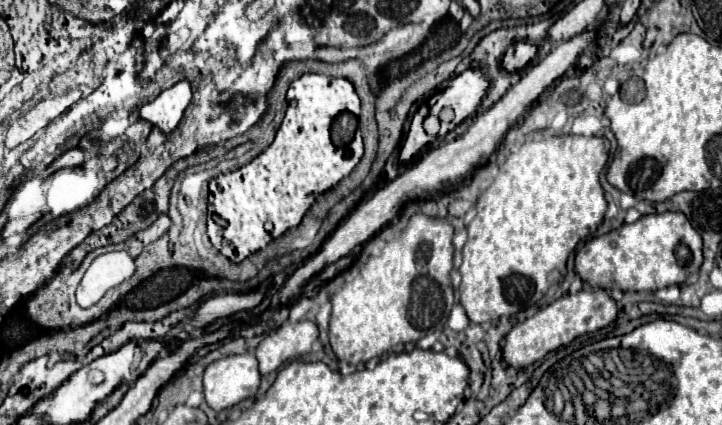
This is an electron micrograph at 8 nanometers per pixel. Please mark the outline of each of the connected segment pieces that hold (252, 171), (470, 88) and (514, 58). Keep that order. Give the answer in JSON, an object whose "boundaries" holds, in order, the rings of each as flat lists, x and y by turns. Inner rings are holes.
{"boundaries":[[[326,74,300,76,288,88,288,110,274,142,250,164,210,182,208,236,224,256,242,262,266,248,274,238,296,228,320,194,350,176,363,156,364,144,360,133,348,146,362,150,344,150,332,144,332,122,340,112,360,114,360,98,352,82],[268,220,274,222,274,232,266,232,264,222]],[[470,68,458,76,454,76,444,90,440,90,430,102,430,114,438,116,442,108,452,108,454,118,452,122,442,122,440,134,448,134,458,124,462,124,466,118,474,116,478,110,478,104,488,88,488,80,478,68]],[[516,42,504,52,504,56,500,58,500,66,502,66,504,74,520,72,528,66,528,62,534,58,534,54,536,54,536,46,526,44,526,42]]]}

